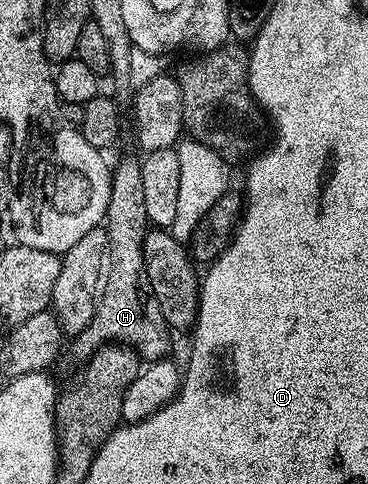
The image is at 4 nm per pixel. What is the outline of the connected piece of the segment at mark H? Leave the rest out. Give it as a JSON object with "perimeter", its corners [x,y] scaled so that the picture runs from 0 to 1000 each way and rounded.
{"perimeter":[[[337,326],[302,345],[299,421],[283,440],[293,477],[288,529],[272,543],[272,599],[261,643],[242,669],[193,700],[196,740],[226,752],[269,719],[296,711],[351,715],[391,744],[435,744],[457,723],[462,676],[440,653],[440,636],[413,607],[413,591],[391,560],[391,490],[408,461],[386,407],[383,329]]]}

